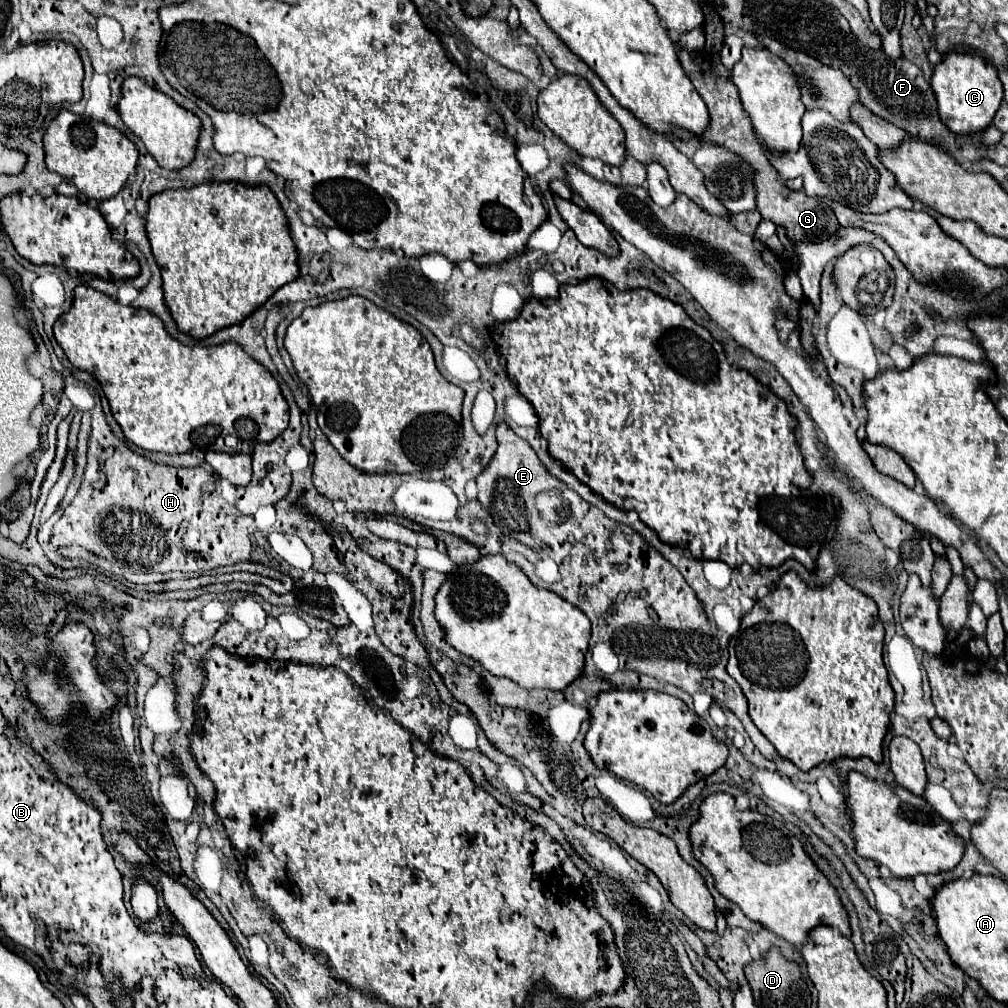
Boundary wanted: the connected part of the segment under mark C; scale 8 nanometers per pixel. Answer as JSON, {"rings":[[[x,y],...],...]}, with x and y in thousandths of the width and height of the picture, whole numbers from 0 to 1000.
{"rings":[[[948,51],[938,53],[935,63],[927,66],[923,84],[931,100],[931,114],[935,122],[948,134],[964,134],[968,130],[980,128],[988,110],[992,108],[996,92],[990,72],[982,63],[968,55],[956,55]]]}

